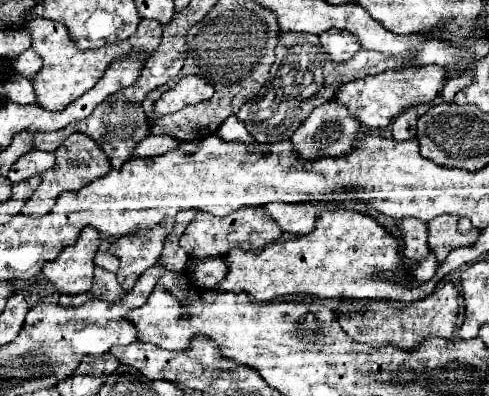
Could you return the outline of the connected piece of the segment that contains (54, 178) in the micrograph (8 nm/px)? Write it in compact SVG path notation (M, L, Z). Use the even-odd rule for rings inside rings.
M72 133L56 151L56 163L52 169L48 169L42 177L40 177L40 185L38 189L32 193L32 197L26 201L26 205L22 207L22 215L30 215L30 217L40 217L44 213L50 213L52 205L56 203L56 197L64 191L76 191L82 189L84 185L92 183L98 177L104 177L110 173L110 161L104 155L104 151L96 145L96 141L92 141L88 135L84 133Z

